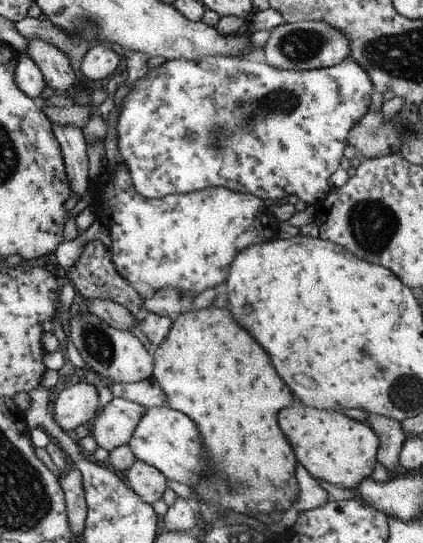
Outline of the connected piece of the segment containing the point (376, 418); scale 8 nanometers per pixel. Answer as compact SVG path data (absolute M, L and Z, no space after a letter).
M368 413L367 421L379 440L377 461L389 471L391 476L400 473L399 453L407 437L401 427L401 422L373 413Z

